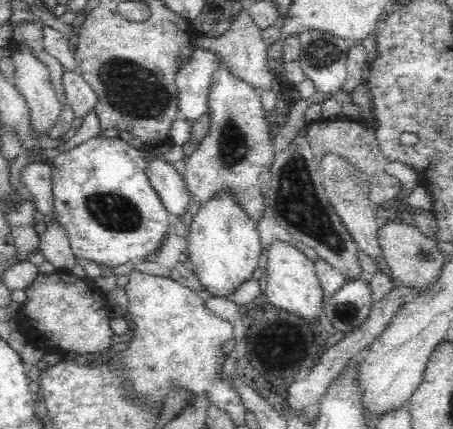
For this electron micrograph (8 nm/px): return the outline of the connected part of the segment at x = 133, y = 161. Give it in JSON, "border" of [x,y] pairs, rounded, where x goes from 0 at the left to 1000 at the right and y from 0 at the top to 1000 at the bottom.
{"border":[[[227,315],[201,319],[181,336],[108,375],[113,392],[113,455],[117,510],[130,515],[148,543],[148,562],[166,601],[203,606],[221,620],[258,625],[280,611],[325,601],[355,571],[371,534],[380,534],[380,503],[369,497],[351,455],[325,410],[325,368],[260,319]]]}

